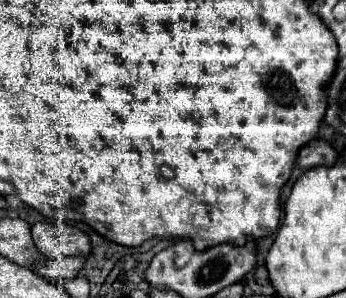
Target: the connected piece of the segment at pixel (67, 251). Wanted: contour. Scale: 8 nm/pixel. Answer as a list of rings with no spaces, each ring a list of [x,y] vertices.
[[[37,222],[31,226],[31,236],[39,252],[47,258],[69,258],[69,256],[87,256],[91,252],[91,242],[85,232],[51,224]]]

